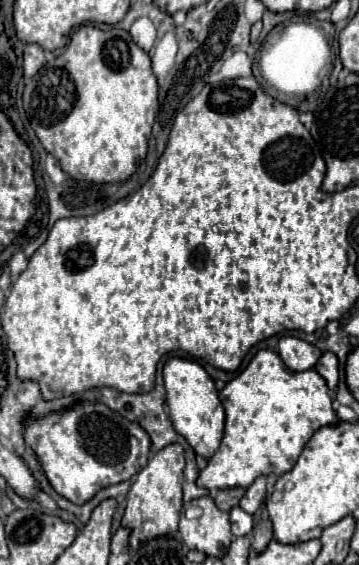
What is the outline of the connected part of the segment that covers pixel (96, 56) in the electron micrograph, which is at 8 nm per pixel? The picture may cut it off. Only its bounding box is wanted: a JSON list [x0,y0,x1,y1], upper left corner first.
[22,24,158,184]

